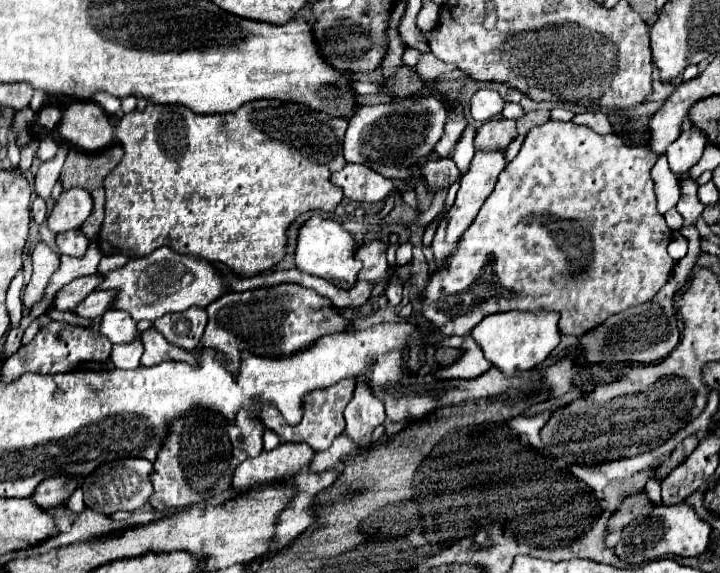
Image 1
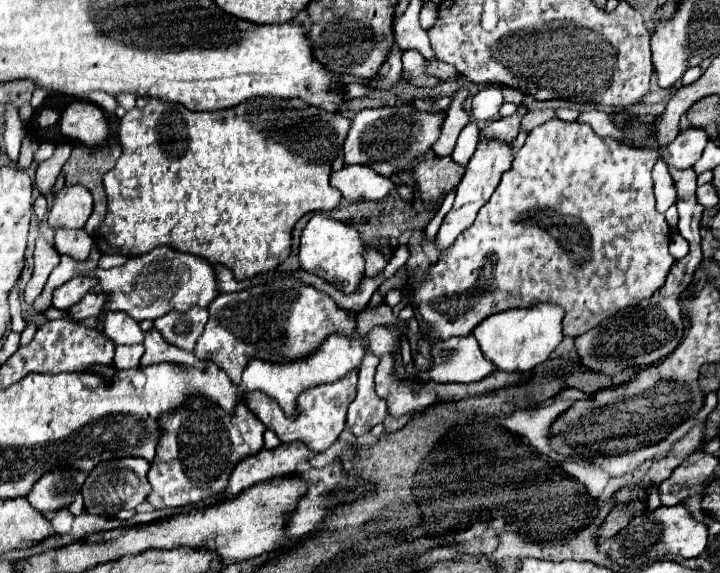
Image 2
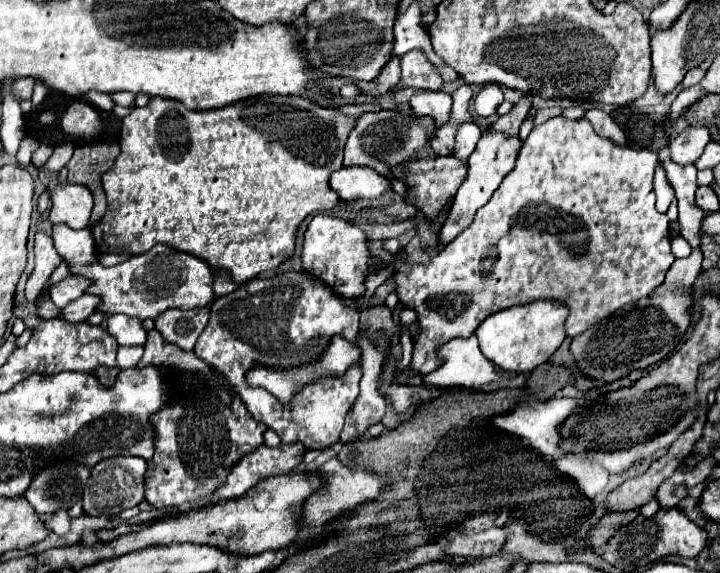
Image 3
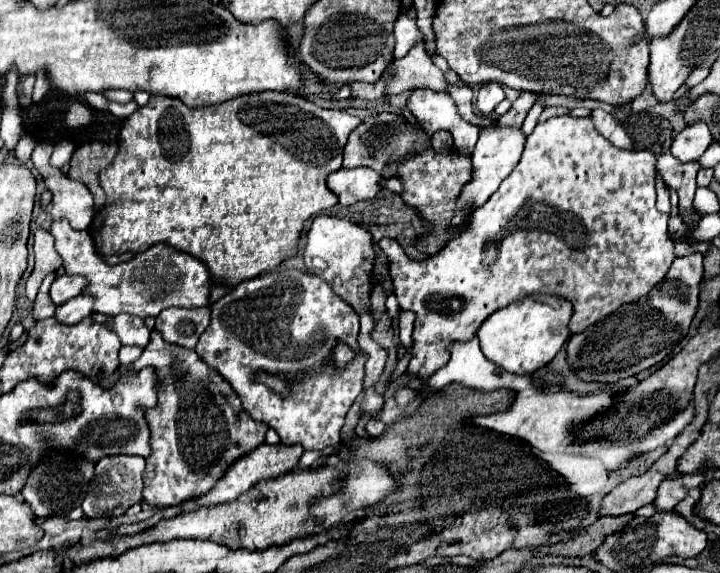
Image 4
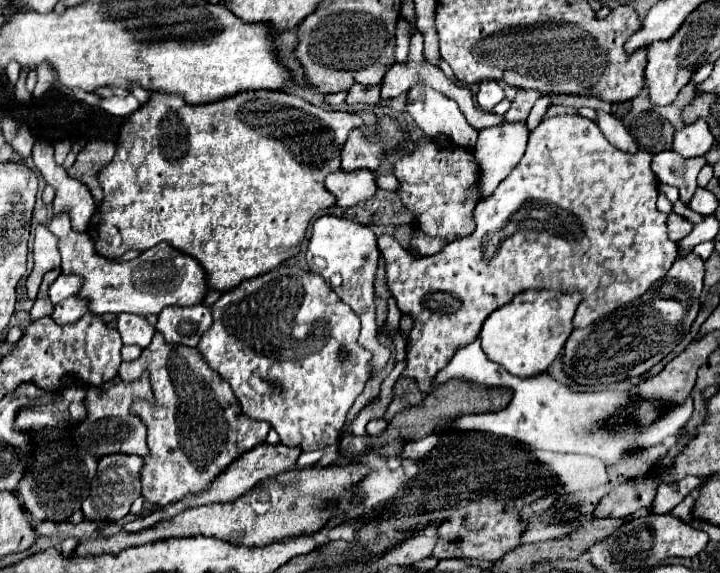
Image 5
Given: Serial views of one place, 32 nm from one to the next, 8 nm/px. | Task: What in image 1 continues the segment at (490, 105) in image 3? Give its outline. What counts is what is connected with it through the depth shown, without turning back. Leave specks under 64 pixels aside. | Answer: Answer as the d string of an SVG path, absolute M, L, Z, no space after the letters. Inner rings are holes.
M478 90L472 96L470 114L474 120L486 122L486 120L492 120L494 116L498 116L502 112L502 108L504 108L504 100L496 90Z

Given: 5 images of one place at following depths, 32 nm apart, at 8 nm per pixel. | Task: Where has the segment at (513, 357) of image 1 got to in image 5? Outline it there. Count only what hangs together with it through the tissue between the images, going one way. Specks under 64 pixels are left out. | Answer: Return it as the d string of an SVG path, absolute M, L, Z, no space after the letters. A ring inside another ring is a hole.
M526 290L516 294L510 304L504 304L492 312L482 326L480 340L486 356L518 378L532 378L546 372L562 352L564 342L572 332L572 318L580 298L582 294L578 290Z

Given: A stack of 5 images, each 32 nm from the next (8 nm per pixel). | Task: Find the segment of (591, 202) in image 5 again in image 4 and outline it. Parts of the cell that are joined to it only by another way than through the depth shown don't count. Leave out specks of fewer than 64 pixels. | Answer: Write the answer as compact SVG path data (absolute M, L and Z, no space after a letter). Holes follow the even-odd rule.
M556 116L550 118L546 122L540 122L534 132L528 136L526 140L526 148L524 154L518 162L518 166L510 172L510 176L506 180L502 180L500 188L488 198L486 204L482 204L480 208L476 208L472 212L472 226L458 234L452 242L448 242L438 254L426 258L426 260L412 260L406 256L406 252L402 250L402 246L398 244L395 238L382 238L378 242L378 246L382 248L382 252L388 256L388 274L392 278L392 292L398 298L398 304L402 310L410 310L416 314L414 320L414 332L412 332L412 352L410 352L410 364L408 364L408 374L414 374L420 378L422 382L422 390L428 388L428 378L440 370L448 360L450 360L450 352L448 346L452 342L468 342L476 336L480 324L496 310L512 304L514 300L520 300L524 296L528 296L528 292L544 292L544 294L552 294L552 296L564 296L570 298L574 302L574 314L570 318L570 332L582 332L584 328L596 324L598 320L602 320L604 316L612 314L614 310L618 310L622 304L628 302L636 302L642 296L646 296L658 282L664 280L666 272L670 270L676 252L674 252L674 242L670 240L668 234L668 214L662 214L656 210L656 170L654 170L654 162L656 162L656 154L648 152L648 150L620 150L616 146L612 146L604 136L600 136L592 124L590 118L572 118L572 116Z

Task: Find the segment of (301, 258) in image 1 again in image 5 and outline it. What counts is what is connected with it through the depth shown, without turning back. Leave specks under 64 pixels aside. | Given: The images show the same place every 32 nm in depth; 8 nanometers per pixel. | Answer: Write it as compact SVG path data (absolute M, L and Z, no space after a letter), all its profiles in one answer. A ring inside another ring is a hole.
M328 214L314 222L314 234L308 244L306 262L312 272L320 274L331 288L335 288L333 290L338 297L362 320L362 332L358 342L360 346L364 346L374 354L372 374L378 374L390 358L390 350L378 340L378 322L376 322L376 304L374 304L374 280L376 280L378 260L380 260L380 250L376 246L376 234L368 226Z

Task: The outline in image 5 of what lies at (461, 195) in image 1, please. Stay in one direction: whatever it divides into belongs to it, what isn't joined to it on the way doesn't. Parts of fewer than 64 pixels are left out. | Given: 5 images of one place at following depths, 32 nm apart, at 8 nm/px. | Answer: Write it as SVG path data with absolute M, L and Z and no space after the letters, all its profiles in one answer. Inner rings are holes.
M526 120L516 122L516 124L504 122L504 124L484 128L478 132L478 142L474 146L474 154L476 154L476 160L480 164L480 182L482 184L478 188L480 188L482 198L486 198L496 188L496 184L500 184L510 174L510 170L520 162L520 158L526 150L528 136L530 136L530 130L526 126Z

